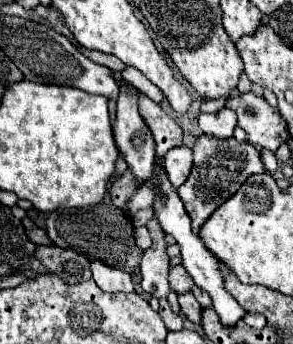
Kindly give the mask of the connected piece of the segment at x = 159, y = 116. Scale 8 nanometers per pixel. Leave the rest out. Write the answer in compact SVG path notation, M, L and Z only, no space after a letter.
M141 95L139 111L141 111L143 119L147 121L149 129L153 131L159 157L163 157L169 149L173 149L173 147L183 143L183 129L155 101L151 101L149 97Z

